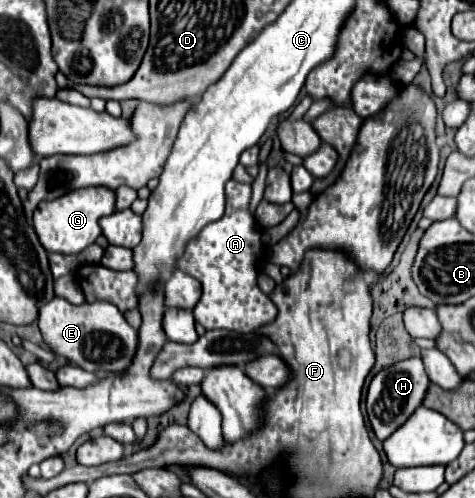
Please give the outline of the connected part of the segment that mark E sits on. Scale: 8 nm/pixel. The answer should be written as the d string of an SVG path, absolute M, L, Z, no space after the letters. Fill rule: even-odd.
M54 298L40 308L38 326L44 342L54 354L86 368L88 372L122 372L134 358L138 346L138 332L124 320L120 310L110 302L94 302L74 306L64 298Z

